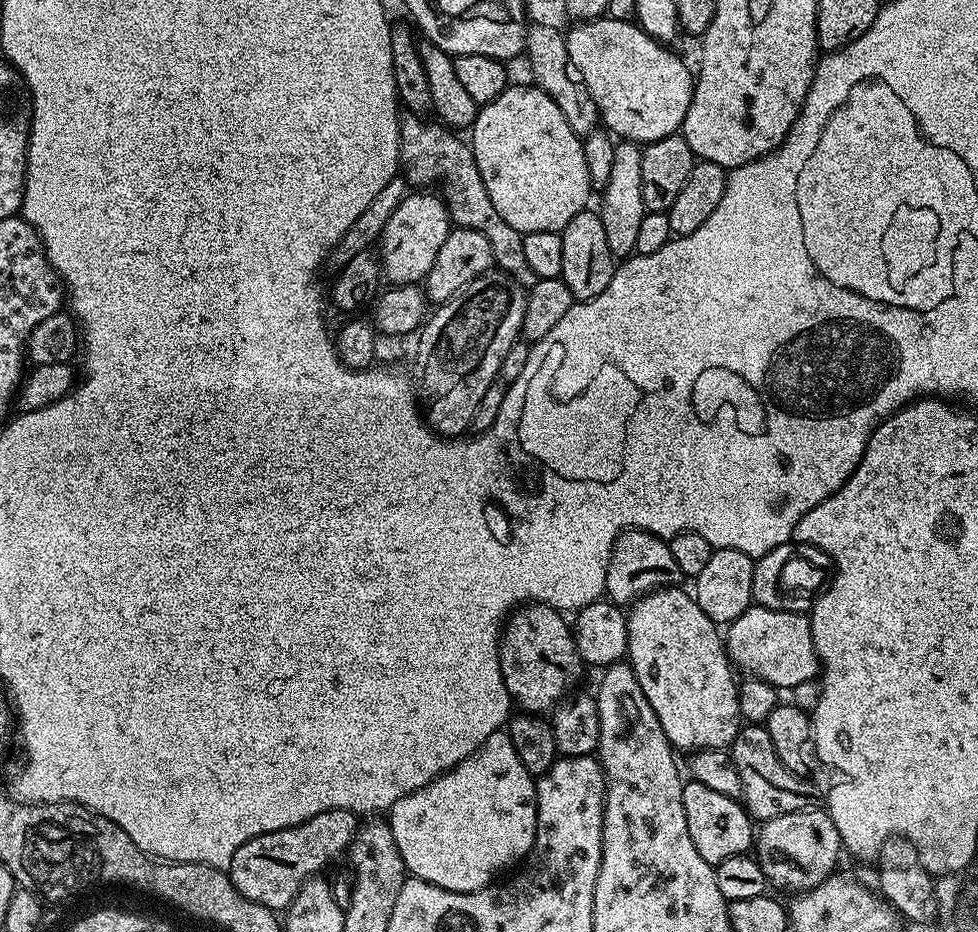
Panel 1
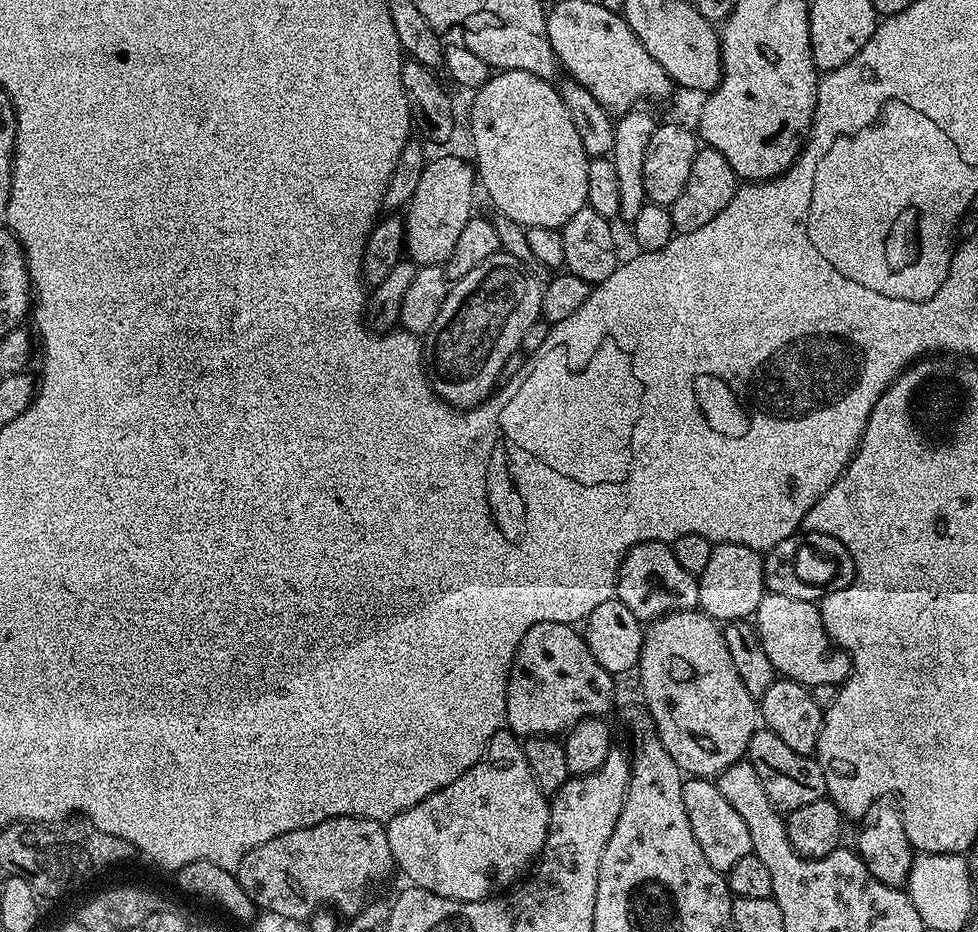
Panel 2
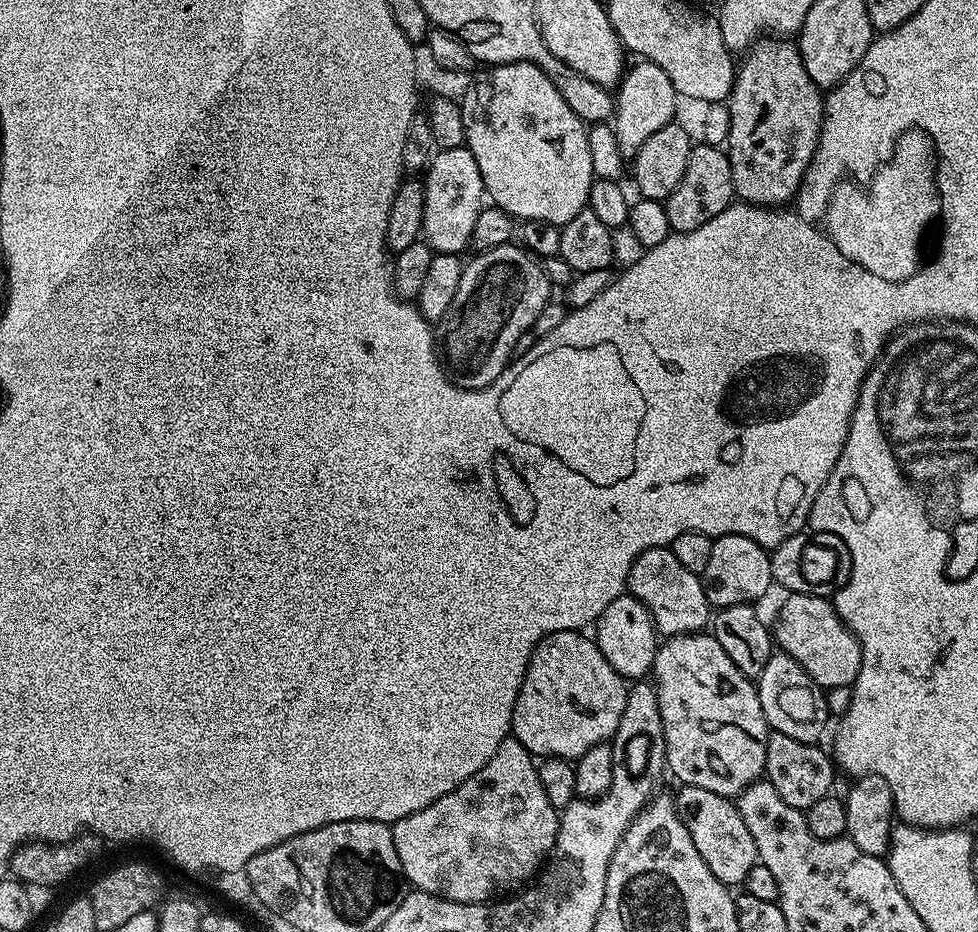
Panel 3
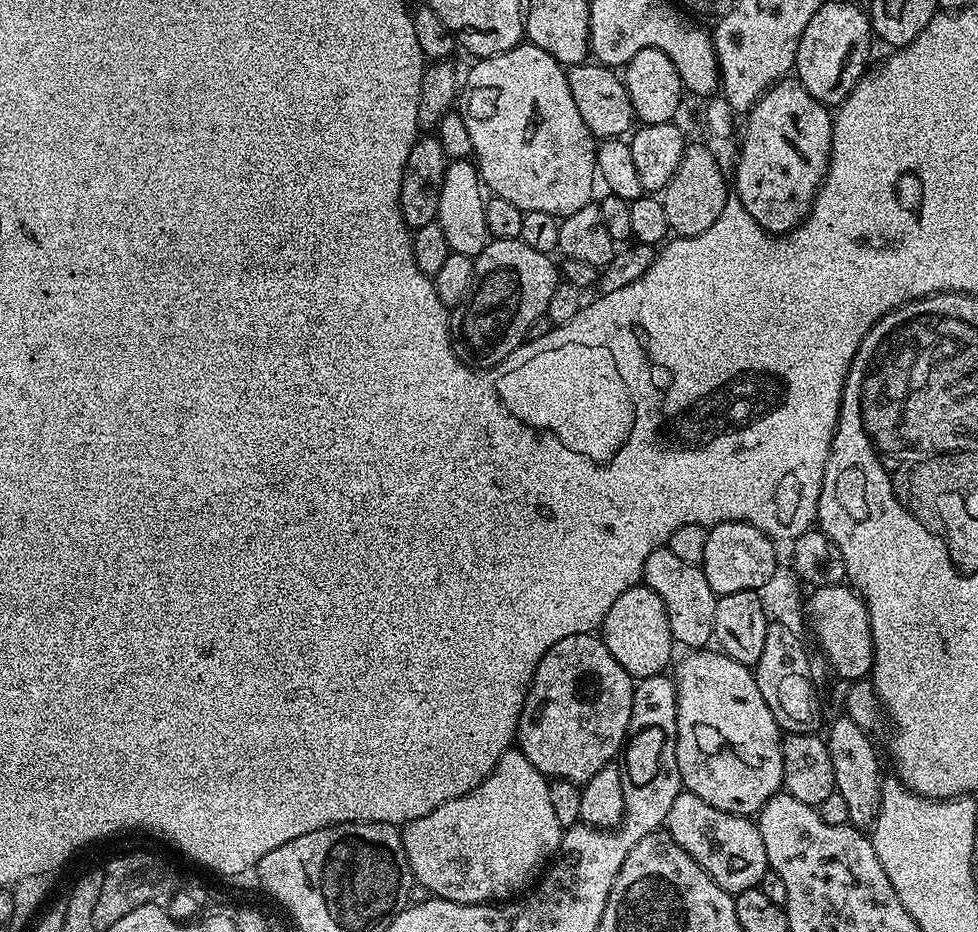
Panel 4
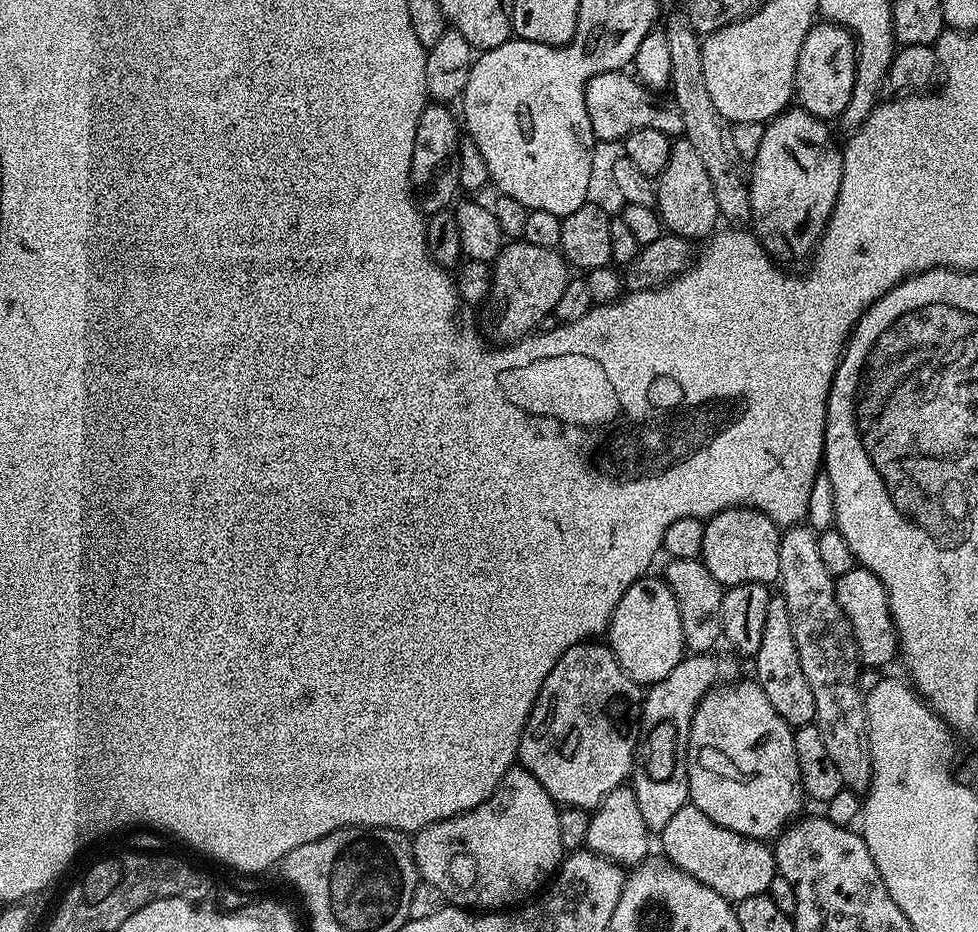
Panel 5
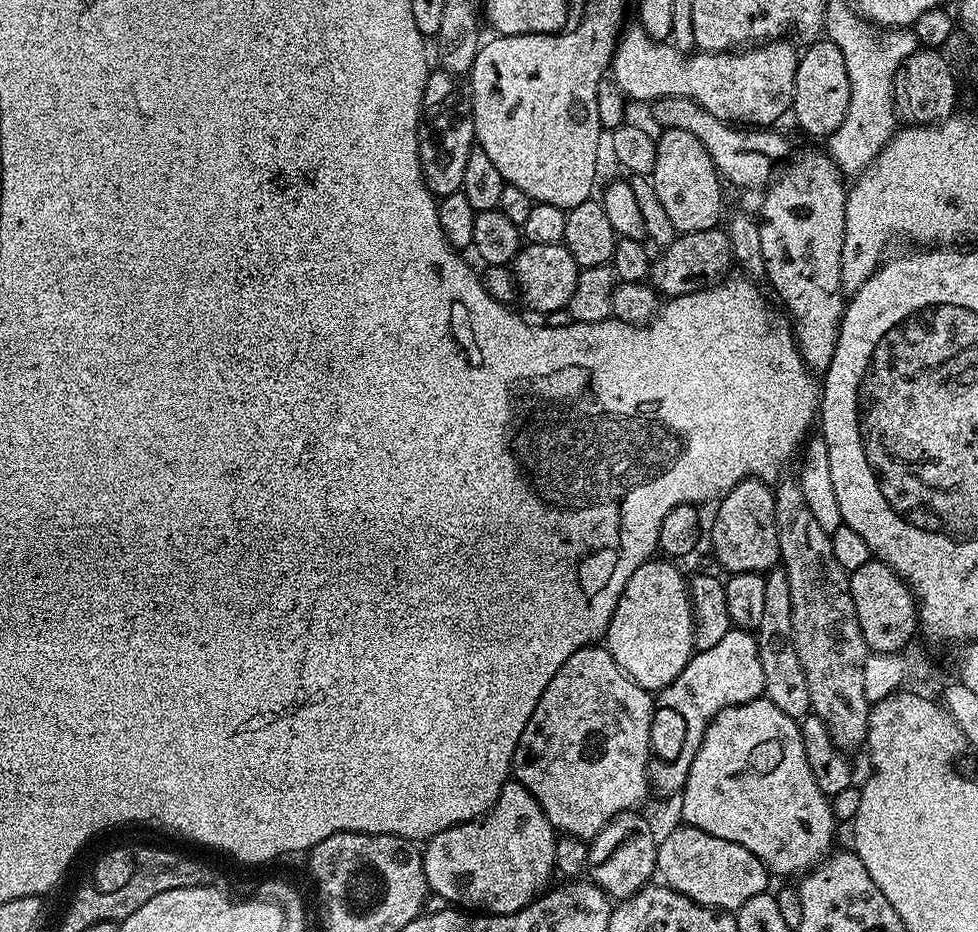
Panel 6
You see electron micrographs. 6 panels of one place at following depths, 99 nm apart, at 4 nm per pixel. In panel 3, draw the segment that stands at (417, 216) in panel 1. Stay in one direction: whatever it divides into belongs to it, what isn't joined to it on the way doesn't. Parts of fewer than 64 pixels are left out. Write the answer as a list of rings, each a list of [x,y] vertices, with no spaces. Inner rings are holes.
[[[467,146],[442,148],[433,155],[431,164],[423,177],[426,194],[423,239],[432,247],[433,253],[457,255],[472,243],[474,222],[486,206],[486,193],[478,162]]]

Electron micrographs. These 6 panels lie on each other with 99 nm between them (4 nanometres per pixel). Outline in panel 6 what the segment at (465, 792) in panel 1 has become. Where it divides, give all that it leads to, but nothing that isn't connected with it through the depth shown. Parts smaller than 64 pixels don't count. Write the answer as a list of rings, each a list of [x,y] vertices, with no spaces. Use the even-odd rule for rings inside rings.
[[[515,778],[509,779],[502,786],[494,806],[484,813],[479,820],[468,820],[465,824],[450,826],[434,834],[423,845],[424,873],[429,889],[436,892],[449,905],[459,906],[464,910],[475,910],[480,914],[505,916],[522,910],[532,903],[549,887],[548,879],[554,876],[556,863],[554,850],[558,833],[546,818],[542,806]]]

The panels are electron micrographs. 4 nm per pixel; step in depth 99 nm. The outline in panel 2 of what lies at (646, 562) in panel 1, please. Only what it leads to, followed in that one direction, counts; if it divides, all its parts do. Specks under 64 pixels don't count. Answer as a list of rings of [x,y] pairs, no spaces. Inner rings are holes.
[[[647,540],[635,544],[621,560],[616,575],[615,599],[630,606],[640,621],[651,622],[671,612],[693,611],[700,602],[699,585],[697,577],[678,566],[678,558],[674,558],[671,547],[665,541]]]

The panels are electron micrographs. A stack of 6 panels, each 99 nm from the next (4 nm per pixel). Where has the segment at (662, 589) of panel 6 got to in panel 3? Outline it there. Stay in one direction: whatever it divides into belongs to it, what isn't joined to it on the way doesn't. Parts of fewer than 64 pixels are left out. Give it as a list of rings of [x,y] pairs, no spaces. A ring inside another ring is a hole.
[[[630,594],[614,598],[606,610],[596,619],[594,639],[598,650],[602,650],[602,658],[618,670],[618,674],[628,682],[640,682],[652,671],[652,663],[658,647],[658,633],[652,615]]]

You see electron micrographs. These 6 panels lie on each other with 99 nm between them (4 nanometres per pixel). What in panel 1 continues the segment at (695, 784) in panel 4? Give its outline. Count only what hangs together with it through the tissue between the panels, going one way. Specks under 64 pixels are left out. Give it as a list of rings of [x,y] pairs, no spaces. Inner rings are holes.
[[[673,586],[671,588],[660,588],[656,592],[651,592],[649,596],[643,596],[635,604],[627,609],[628,617],[628,655],[627,663],[631,664],[634,674],[638,678],[638,686],[642,686],[642,694],[646,694],[646,702],[654,706],[654,714],[658,714],[658,722],[662,722],[662,730],[666,738],[673,746],[673,749],[688,748],[687,750],[707,750],[709,748],[727,749],[732,743],[732,739],[738,735],[742,727],[742,719],[739,712],[739,690],[738,680],[732,677],[734,665],[728,659],[725,641],[722,639],[721,629],[698,606],[695,595],[683,592],[683,587]]]

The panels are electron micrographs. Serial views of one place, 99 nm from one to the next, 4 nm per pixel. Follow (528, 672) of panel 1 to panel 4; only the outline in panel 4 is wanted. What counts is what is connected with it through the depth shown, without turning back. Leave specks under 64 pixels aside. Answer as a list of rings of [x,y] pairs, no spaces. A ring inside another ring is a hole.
[[[599,635],[571,636],[562,638],[562,642],[554,642],[554,646],[550,646],[550,650],[546,650],[538,662],[520,711],[515,738],[519,752],[545,778],[570,780],[574,784],[583,785],[584,781],[598,774],[598,770],[602,770],[605,764],[613,763],[623,749],[632,717],[635,689],[634,677],[618,666],[614,654],[610,654]]]

